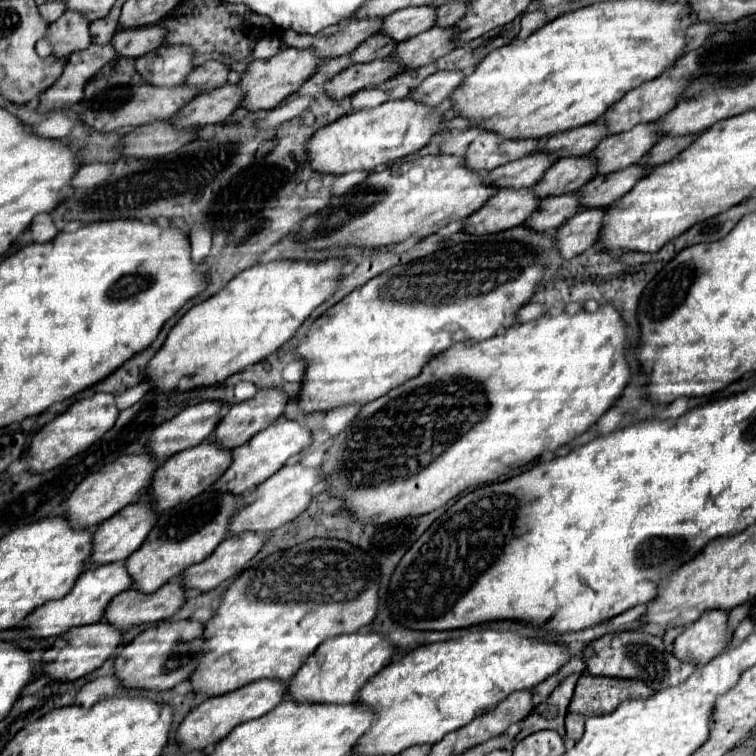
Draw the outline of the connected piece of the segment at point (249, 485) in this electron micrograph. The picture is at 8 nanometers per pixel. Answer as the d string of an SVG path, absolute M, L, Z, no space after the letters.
M279 418L275 424L267 426L263 432L257 432L247 444L241 444L235 450L235 460L231 460L231 468L215 482L215 490L219 492L235 492L235 496L253 490L257 484L265 482L271 474L275 474L281 466L285 466L285 460L291 456L297 456L303 448L311 444L311 432L303 428L301 424L293 420Z

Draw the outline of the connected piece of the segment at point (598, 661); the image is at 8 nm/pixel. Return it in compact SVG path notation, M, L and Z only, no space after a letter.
M625 630L617 634L605 634L583 650L583 660L587 666L587 672L593 676L613 676L613 678L639 678L653 690L663 690L669 686L677 686L679 682L685 682L689 674L695 670L691 664L679 662L663 644L659 636L639 632L639 630Z

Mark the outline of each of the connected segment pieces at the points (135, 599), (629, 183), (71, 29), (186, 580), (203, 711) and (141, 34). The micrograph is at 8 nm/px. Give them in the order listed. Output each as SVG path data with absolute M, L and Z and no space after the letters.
M173 578L151 594L137 592L135 588L121 592L115 596L115 600L111 600L103 620L107 620L107 624L115 624L119 630L125 630L127 626L165 620L173 616L183 606L183 602L185 592L179 584L179 578Z
M629 166L609 176L593 176L579 192L583 192L583 208L607 208L625 196L641 178L645 170L639 166Z
M65 12L57 22L47 30L47 36L39 40L37 54L47 58L55 54L57 58L67 58L71 52L87 48L91 44L89 24L79 12Z
M245 532L239 536L229 536L207 560L183 570L183 588L199 592L209 592L217 588L221 582L237 576L245 568L245 564L263 548L263 544L263 534Z
M257 680L251 682L239 690L233 690L229 694L223 696L213 696L207 698L205 702L201 702L195 710L191 710L183 722L179 724L177 732L175 732L175 740L179 744L179 748L185 750L209 750L211 746L215 746L221 738L225 738L235 726L255 720L263 714L267 714L269 710L273 710L279 702L285 700L287 694L287 686L279 680Z
M145 26L145 28L133 28L133 30L121 30L115 32L111 38L111 46L115 48L117 56L127 56L127 58L139 58L163 44L165 32L155 26Z

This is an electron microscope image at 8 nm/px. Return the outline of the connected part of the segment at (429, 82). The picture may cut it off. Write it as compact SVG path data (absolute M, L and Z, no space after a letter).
M459 70L435 72L429 78L425 78L419 86L415 86L409 92L409 96L411 100L423 100L423 104L439 106L463 82L463 78L465 78L465 72L459 72Z

